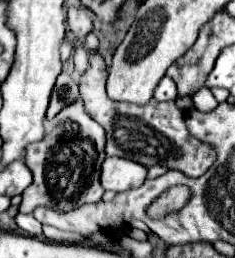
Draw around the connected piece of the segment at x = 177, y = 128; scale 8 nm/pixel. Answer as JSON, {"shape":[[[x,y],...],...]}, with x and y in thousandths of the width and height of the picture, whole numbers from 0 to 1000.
{"shape":[[[379,202],[379,264],[336,295],[336,364],[362,395],[370,442],[447,496],[455,605],[515,605],[609,643],[694,636],[728,659],[762,659],[804,690],[847,690],[889,659],[889,643],[923,620],[923,589],[881,550],[855,550],[804,527],[787,488],[787,442],[745,411],[745,395],[668,395],[634,388],[617,411],[549,403],[549,395],[481,395],[447,357],[455,264],[447,233],[421,202]]]}

